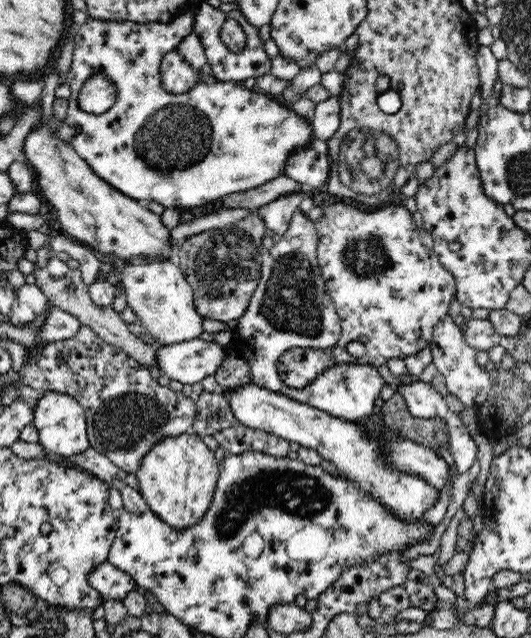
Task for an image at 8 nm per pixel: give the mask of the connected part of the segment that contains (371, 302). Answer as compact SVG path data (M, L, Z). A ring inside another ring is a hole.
M334 203L324 207L323 216L314 221L319 244L317 258L328 295L333 300L340 317L342 334L335 349L321 353L301 347L287 350L278 359L278 371L283 383L291 390L302 390L319 374L339 363L361 363L379 367L392 358L405 359L430 347L436 325L448 314L457 287L455 277L437 258L433 249L425 247L419 238L419 227L415 225L411 212L403 206L387 206L377 212L361 212L347 204ZM349 342L360 342L365 346L365 355L354 358L347 352Z

